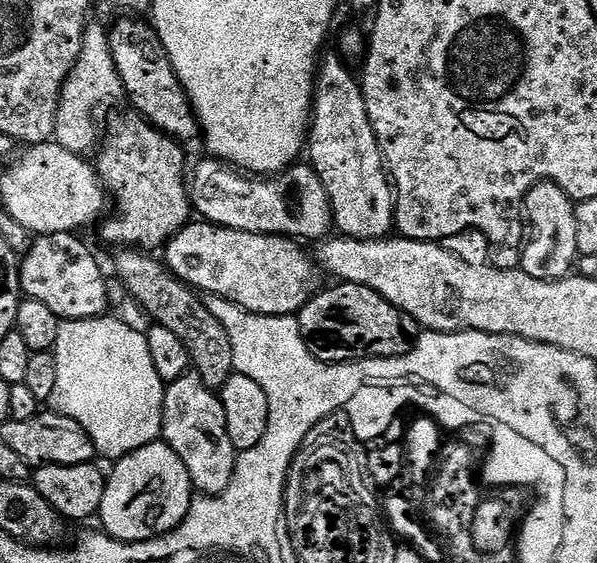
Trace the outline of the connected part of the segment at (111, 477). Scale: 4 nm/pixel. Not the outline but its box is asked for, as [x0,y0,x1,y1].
[98,441,194,543]

